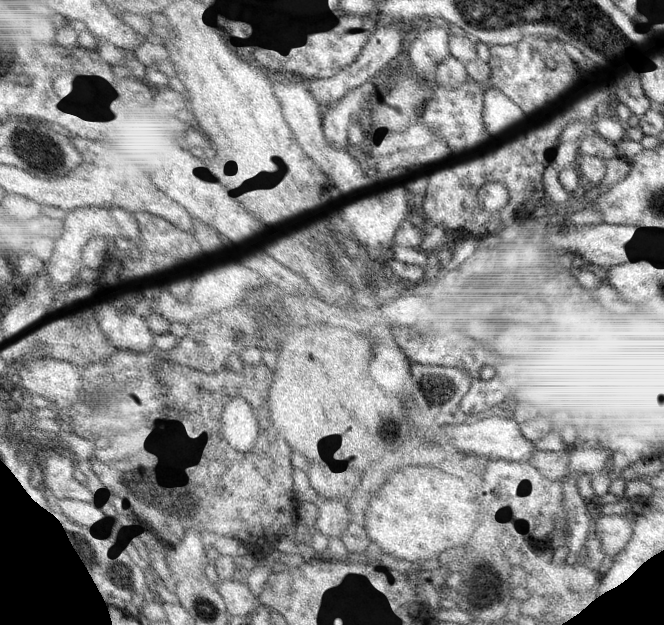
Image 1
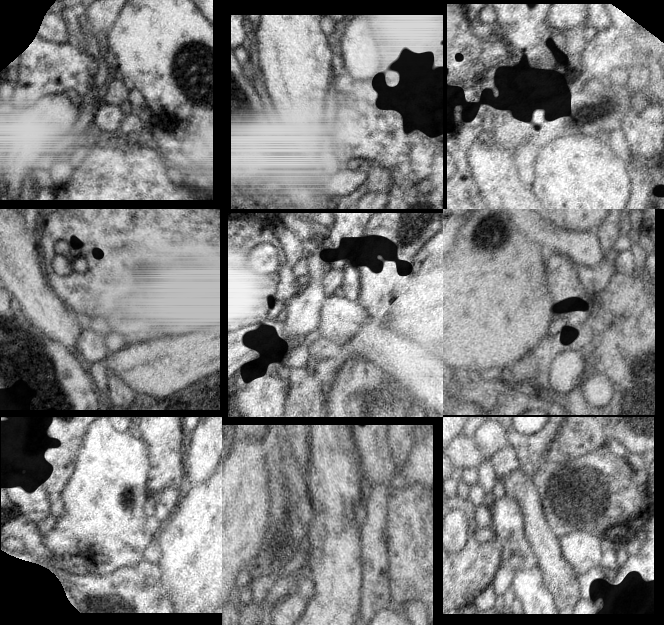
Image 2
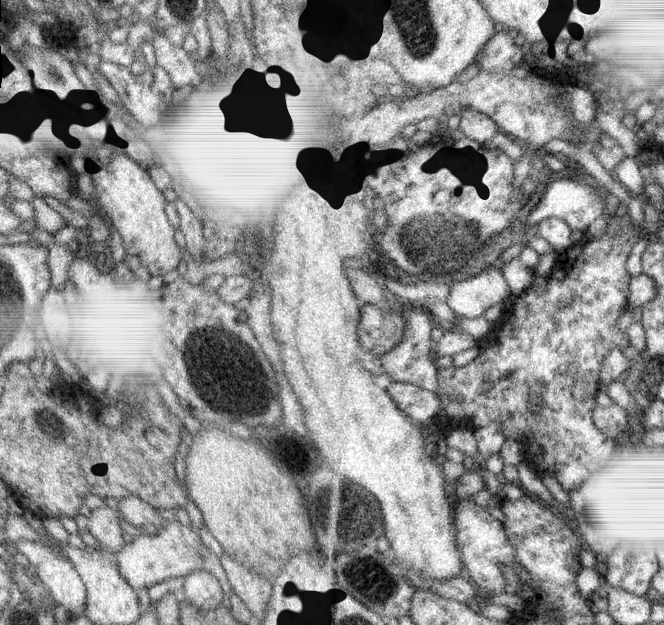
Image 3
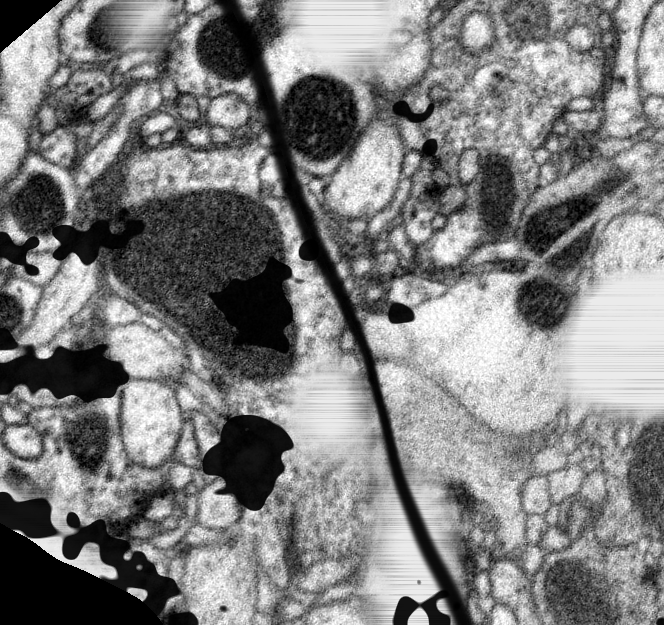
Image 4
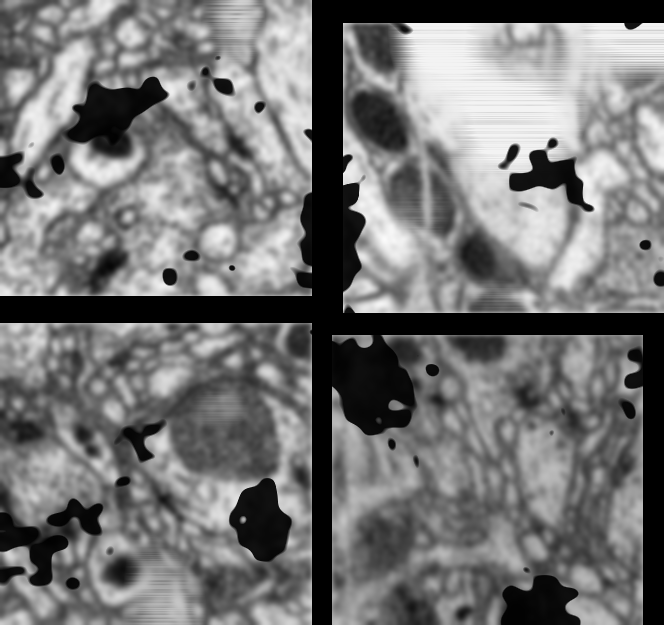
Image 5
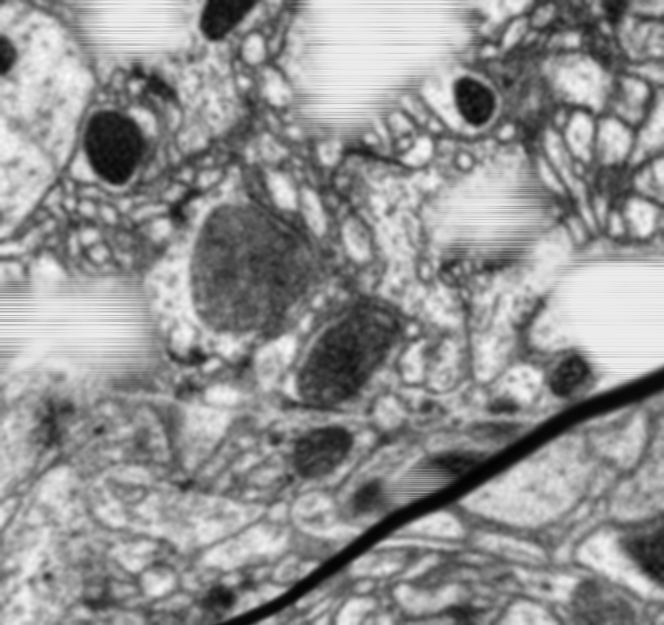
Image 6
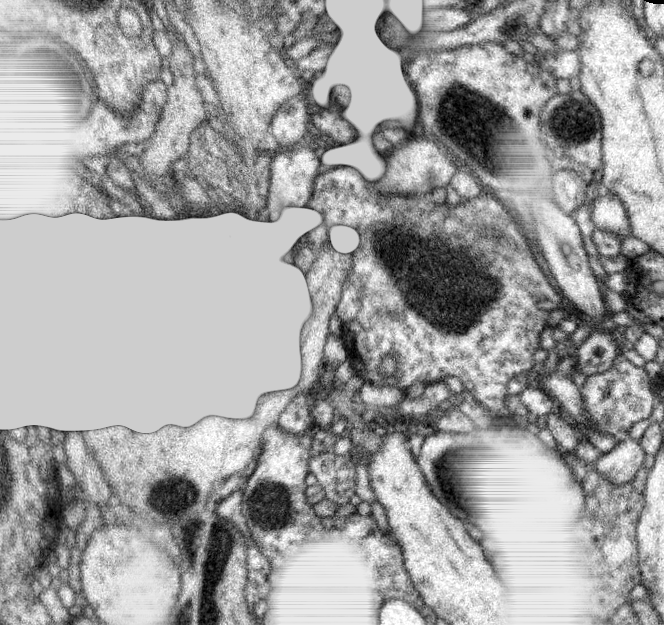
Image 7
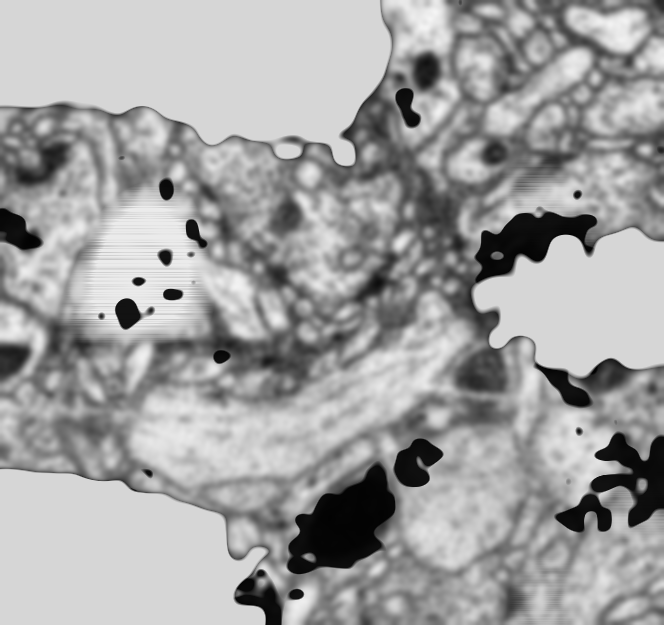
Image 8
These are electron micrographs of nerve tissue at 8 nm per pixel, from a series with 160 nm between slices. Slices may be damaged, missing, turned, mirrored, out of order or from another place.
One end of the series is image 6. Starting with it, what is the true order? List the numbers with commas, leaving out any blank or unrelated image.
6, 5, 3, 8, 1, 2, 7, 4

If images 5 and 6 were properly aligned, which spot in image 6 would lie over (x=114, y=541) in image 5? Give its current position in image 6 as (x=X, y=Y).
(x=136, y=132)

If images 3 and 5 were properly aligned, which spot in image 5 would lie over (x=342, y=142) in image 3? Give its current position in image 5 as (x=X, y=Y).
(x=357, y=572)

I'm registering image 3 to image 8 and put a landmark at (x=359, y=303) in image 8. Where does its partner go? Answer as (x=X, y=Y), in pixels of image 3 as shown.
(x=458, y=396)

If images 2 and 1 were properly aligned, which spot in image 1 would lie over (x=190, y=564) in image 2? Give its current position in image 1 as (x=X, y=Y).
(x=188, y=12)

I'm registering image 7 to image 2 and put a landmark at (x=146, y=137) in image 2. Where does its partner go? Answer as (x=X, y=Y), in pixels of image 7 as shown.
(x=504, y=402)

